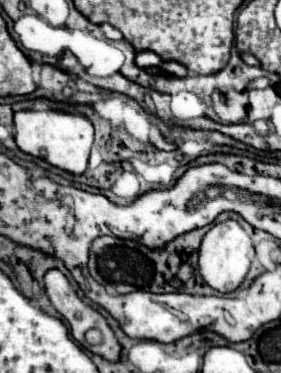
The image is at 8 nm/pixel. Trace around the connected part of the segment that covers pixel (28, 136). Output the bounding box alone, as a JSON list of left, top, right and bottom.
[14,110,94,174]

